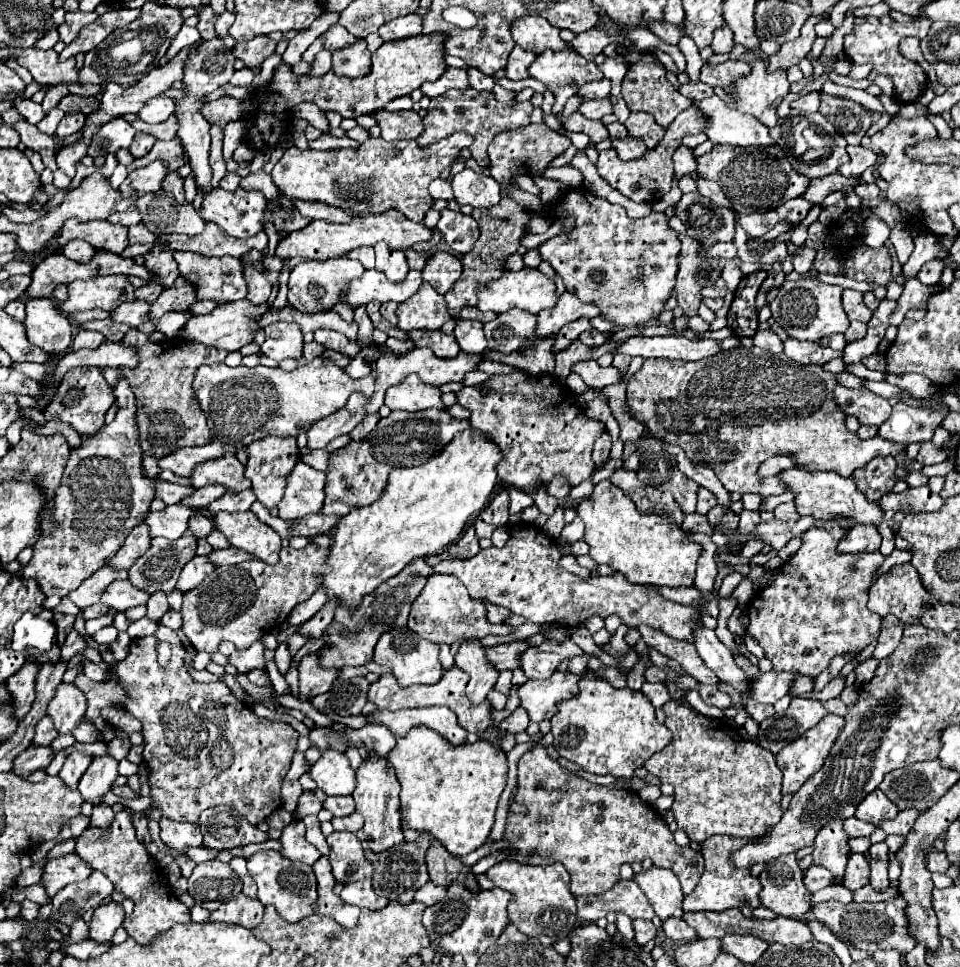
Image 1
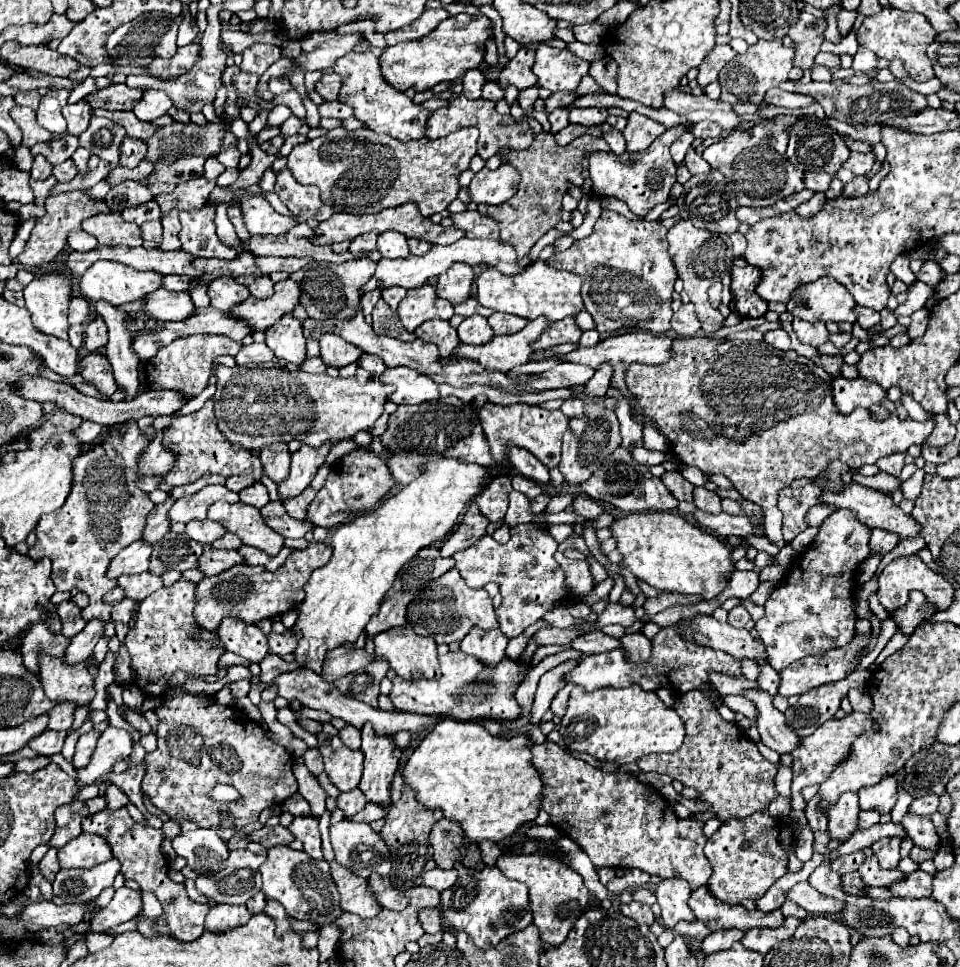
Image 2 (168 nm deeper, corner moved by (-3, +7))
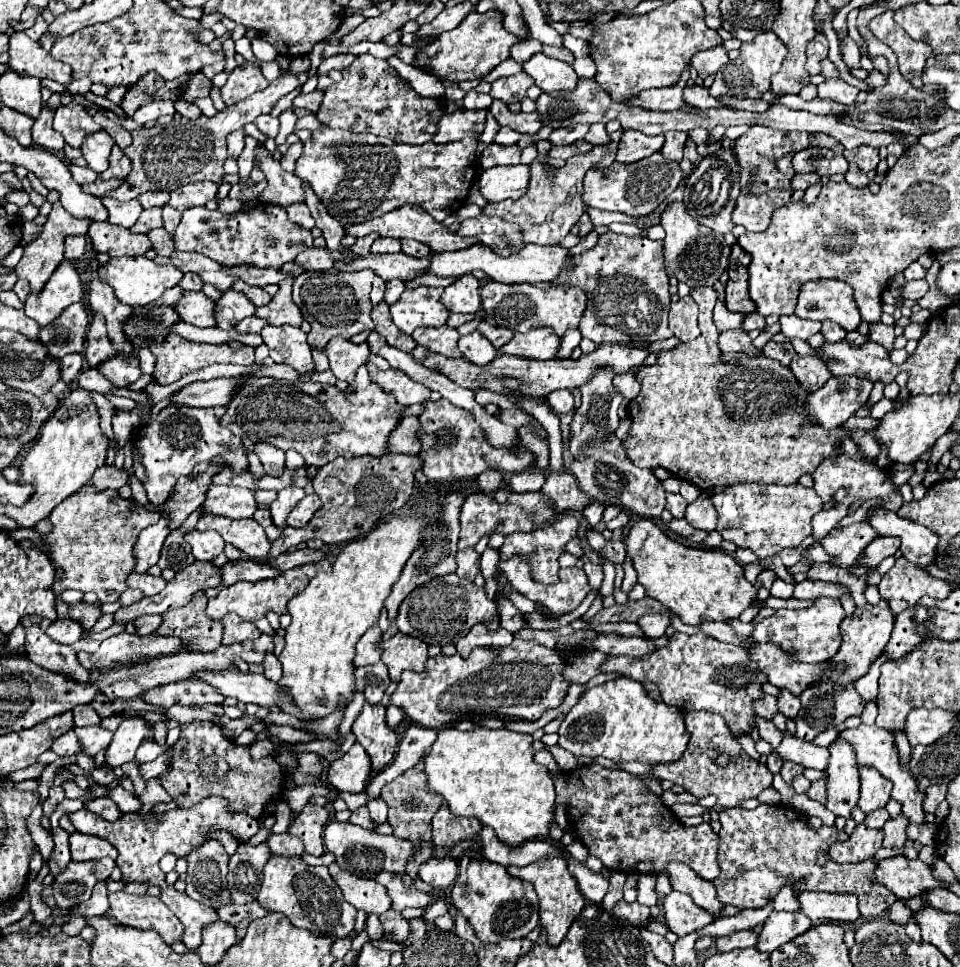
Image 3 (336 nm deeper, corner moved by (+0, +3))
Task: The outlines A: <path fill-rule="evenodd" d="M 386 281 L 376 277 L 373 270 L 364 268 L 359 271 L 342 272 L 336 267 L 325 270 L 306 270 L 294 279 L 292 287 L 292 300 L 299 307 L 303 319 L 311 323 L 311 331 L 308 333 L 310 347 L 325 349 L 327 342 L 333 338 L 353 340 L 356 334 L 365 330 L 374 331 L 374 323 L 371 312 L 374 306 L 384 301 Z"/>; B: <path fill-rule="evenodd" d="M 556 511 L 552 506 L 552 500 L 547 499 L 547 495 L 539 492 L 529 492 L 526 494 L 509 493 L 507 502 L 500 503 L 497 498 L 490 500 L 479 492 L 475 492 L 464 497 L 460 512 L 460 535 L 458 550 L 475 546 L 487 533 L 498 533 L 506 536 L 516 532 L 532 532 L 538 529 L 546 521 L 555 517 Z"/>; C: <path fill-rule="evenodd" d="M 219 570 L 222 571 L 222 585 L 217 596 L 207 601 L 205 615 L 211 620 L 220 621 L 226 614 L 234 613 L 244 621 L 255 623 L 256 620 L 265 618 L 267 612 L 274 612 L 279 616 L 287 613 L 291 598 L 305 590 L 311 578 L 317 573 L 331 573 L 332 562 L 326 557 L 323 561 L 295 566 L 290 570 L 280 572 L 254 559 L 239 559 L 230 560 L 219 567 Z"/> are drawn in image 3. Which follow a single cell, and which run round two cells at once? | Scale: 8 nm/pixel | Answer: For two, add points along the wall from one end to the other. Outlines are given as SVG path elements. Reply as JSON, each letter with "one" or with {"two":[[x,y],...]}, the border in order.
{"A":{"two":[[375,276],[371,282],[369,292],[370,301],[374,305]]},"B":"one","C":{"two":[[280,572],[272,577],[256,581],[240,580],[230,585],[221,586]]}}

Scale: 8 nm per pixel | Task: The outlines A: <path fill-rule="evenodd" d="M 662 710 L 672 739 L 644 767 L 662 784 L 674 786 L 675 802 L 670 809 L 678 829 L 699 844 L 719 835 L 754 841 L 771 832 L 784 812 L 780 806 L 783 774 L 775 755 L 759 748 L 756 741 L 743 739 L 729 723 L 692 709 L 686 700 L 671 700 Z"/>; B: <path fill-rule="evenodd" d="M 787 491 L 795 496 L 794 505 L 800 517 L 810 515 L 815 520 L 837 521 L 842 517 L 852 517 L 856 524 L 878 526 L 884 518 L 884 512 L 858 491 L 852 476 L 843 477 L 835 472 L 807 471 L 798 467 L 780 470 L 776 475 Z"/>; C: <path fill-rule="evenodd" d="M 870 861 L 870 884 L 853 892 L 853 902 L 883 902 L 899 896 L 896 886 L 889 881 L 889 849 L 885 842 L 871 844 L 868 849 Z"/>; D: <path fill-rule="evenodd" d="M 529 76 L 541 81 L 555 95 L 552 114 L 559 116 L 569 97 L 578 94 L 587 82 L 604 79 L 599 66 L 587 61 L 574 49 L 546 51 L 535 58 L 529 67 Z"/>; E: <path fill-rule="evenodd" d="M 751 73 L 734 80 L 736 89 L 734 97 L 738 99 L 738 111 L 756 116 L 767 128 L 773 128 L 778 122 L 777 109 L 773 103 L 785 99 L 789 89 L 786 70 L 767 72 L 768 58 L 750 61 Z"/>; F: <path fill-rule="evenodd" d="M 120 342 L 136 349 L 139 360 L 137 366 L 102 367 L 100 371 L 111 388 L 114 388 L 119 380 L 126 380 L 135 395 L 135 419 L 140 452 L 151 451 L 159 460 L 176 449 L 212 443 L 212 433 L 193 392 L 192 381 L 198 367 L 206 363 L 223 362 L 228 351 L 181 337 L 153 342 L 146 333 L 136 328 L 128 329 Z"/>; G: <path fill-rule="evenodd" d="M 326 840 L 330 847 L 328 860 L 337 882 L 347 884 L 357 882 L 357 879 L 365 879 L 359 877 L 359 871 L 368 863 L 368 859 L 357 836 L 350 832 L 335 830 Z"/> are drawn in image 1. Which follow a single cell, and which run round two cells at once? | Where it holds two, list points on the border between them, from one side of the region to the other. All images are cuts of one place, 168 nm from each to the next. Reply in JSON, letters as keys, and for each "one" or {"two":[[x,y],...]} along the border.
{"A":"one","B":"one","C":{"two":[[870,884],[871,887],[878,891],[885,890],[890,885],[893,885]]},"D":"one","E":"one","F":"one","G":"one"}

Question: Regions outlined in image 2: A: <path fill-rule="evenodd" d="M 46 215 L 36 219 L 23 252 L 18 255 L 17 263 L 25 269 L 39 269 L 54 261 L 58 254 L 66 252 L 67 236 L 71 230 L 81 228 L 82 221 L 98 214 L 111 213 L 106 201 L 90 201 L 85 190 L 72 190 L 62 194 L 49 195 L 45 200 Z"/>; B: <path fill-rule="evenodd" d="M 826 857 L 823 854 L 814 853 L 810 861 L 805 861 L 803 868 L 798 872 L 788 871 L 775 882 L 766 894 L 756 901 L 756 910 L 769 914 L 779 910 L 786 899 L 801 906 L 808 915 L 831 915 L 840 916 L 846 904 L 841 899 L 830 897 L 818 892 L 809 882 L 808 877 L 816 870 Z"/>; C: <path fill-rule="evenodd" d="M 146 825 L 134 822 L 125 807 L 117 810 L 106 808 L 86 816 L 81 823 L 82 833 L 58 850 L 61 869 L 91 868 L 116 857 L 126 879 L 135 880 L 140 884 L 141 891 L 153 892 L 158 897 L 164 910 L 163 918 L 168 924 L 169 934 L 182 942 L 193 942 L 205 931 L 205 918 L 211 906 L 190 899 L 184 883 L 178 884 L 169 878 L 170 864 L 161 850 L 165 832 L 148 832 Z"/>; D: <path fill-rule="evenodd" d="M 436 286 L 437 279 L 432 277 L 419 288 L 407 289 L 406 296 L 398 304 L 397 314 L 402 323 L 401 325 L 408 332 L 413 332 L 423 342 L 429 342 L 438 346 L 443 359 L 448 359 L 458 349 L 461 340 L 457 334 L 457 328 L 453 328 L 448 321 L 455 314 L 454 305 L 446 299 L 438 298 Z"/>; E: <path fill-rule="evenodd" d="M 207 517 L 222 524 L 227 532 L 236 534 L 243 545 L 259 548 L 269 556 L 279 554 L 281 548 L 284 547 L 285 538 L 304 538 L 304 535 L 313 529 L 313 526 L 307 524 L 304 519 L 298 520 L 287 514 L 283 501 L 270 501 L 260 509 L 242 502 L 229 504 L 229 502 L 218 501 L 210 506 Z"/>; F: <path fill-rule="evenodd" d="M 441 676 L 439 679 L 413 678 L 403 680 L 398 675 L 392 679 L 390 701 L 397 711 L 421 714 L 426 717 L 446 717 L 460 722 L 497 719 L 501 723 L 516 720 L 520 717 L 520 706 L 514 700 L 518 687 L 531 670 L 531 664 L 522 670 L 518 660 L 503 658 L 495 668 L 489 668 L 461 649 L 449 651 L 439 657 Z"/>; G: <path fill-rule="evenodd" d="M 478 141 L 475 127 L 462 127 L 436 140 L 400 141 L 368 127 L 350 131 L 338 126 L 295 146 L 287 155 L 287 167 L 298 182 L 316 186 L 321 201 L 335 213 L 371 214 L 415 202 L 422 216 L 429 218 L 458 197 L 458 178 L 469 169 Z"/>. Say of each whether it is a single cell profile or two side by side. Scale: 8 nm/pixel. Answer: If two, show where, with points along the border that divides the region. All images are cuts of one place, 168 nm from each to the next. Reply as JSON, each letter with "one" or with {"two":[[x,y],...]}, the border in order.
{"A":"one","B":{"two":[[806,881],[798,881],[787,892],[787,898]]},"C":{"two":[[82,831],[99,835],[109,845],[113,856]]},"D":{"two":[[447,321],[433,317],[424,321],[413,332]]},"E":{"two":[[260,509],[260,517],[271,529],[277,531],[284,538]]},"F":"one","G":"one"}

